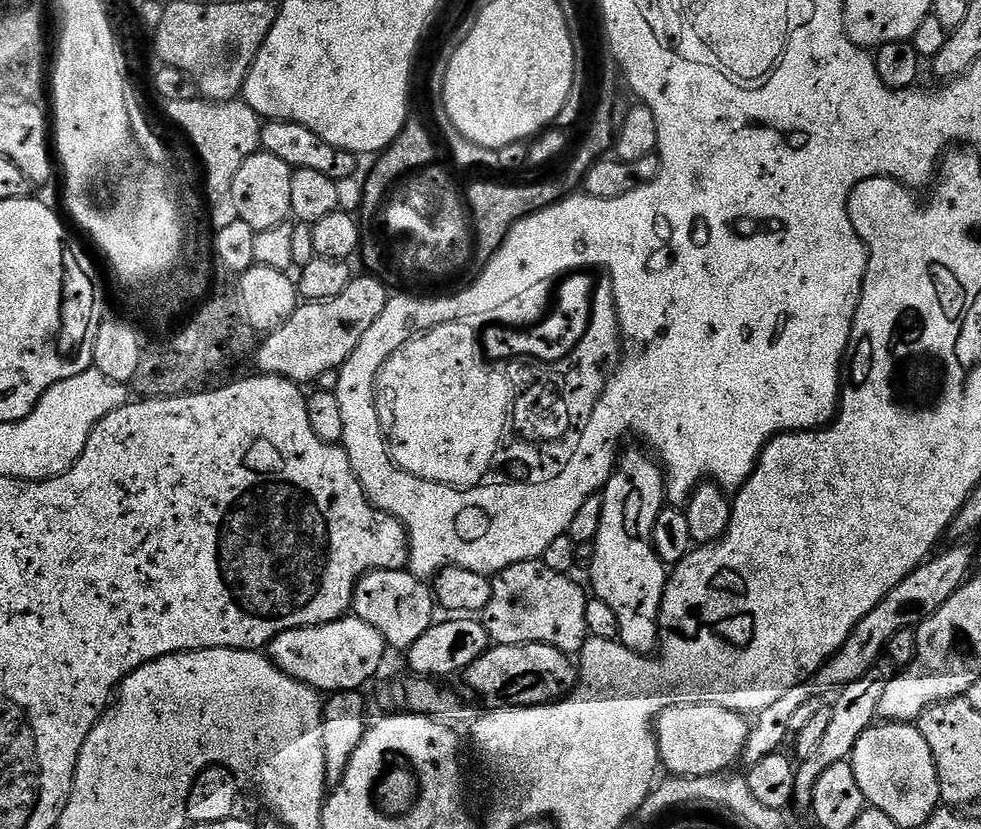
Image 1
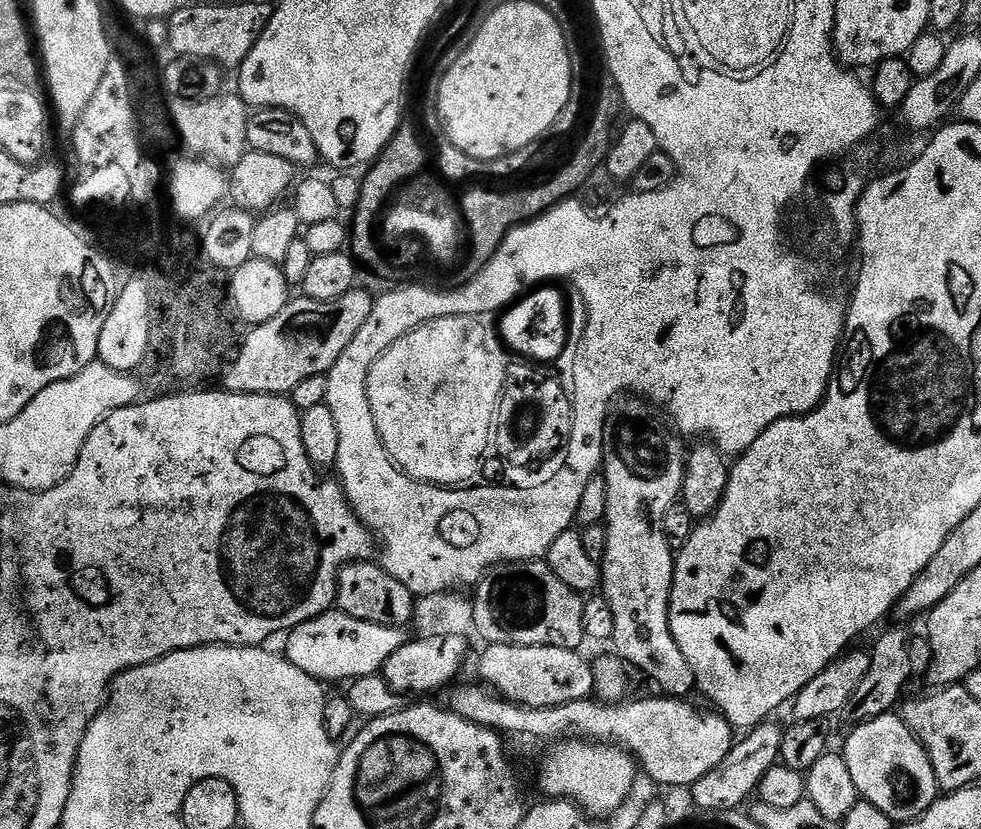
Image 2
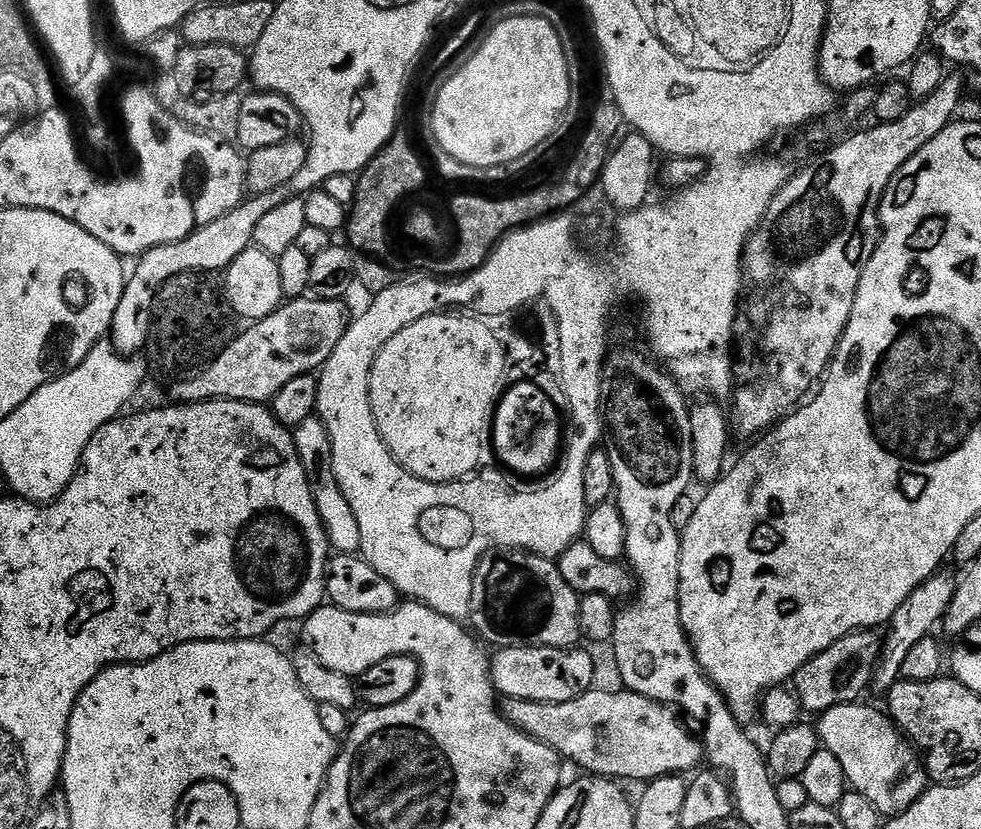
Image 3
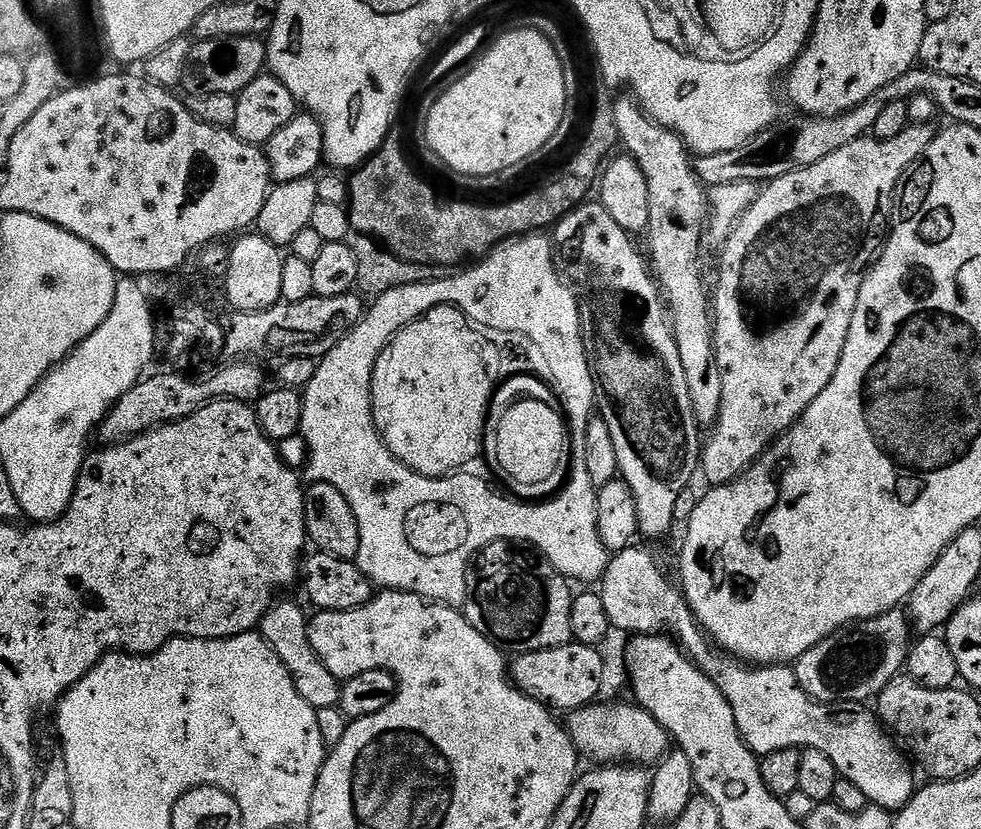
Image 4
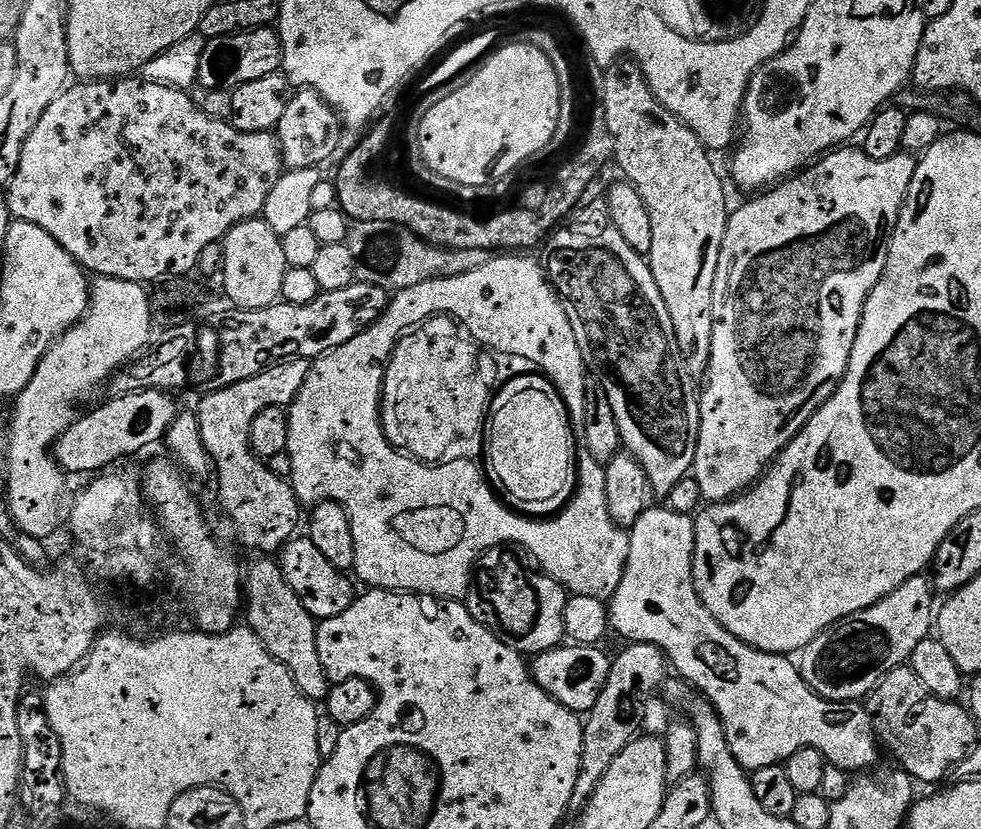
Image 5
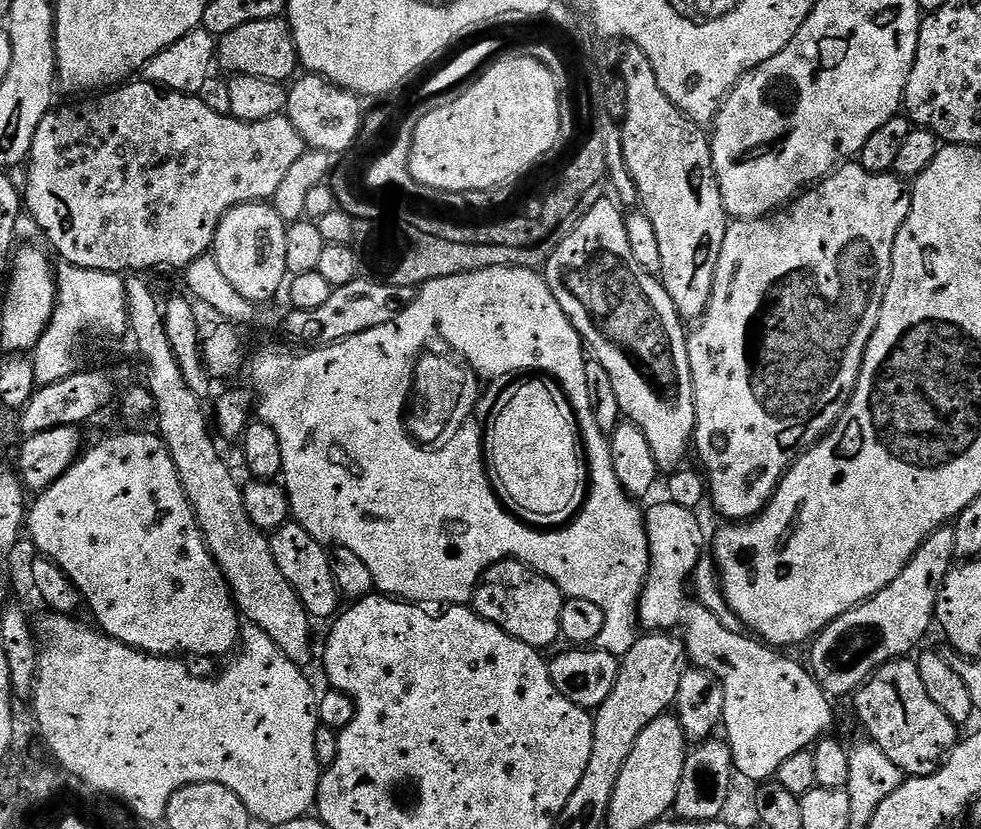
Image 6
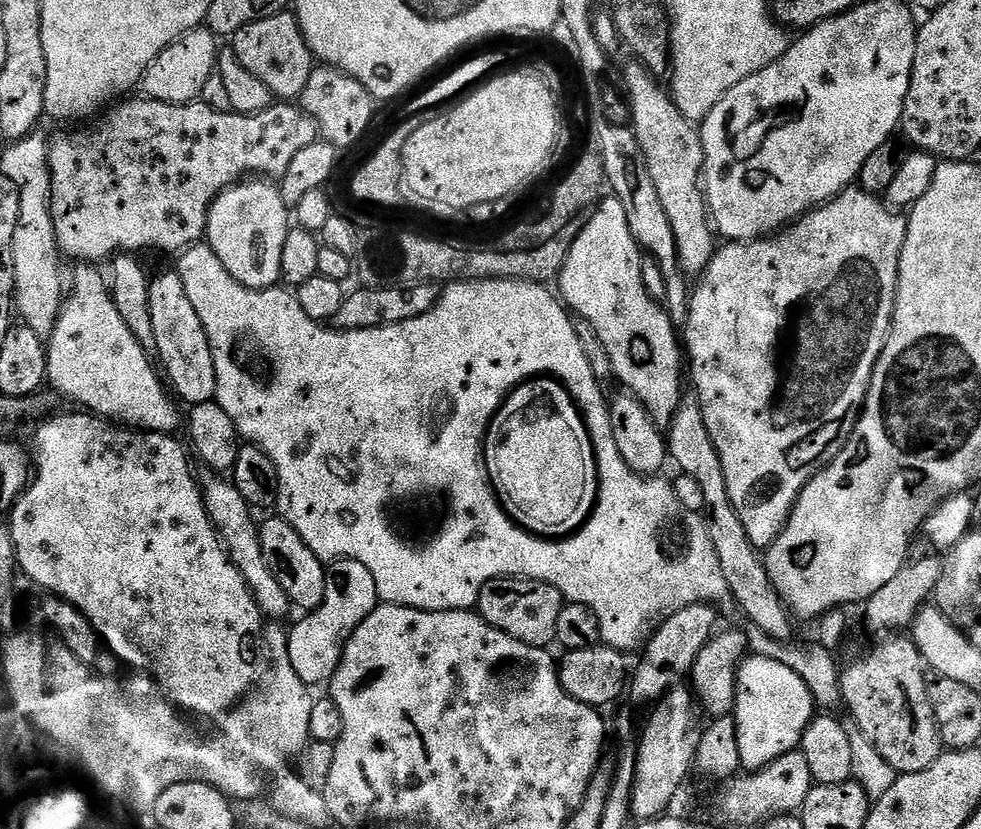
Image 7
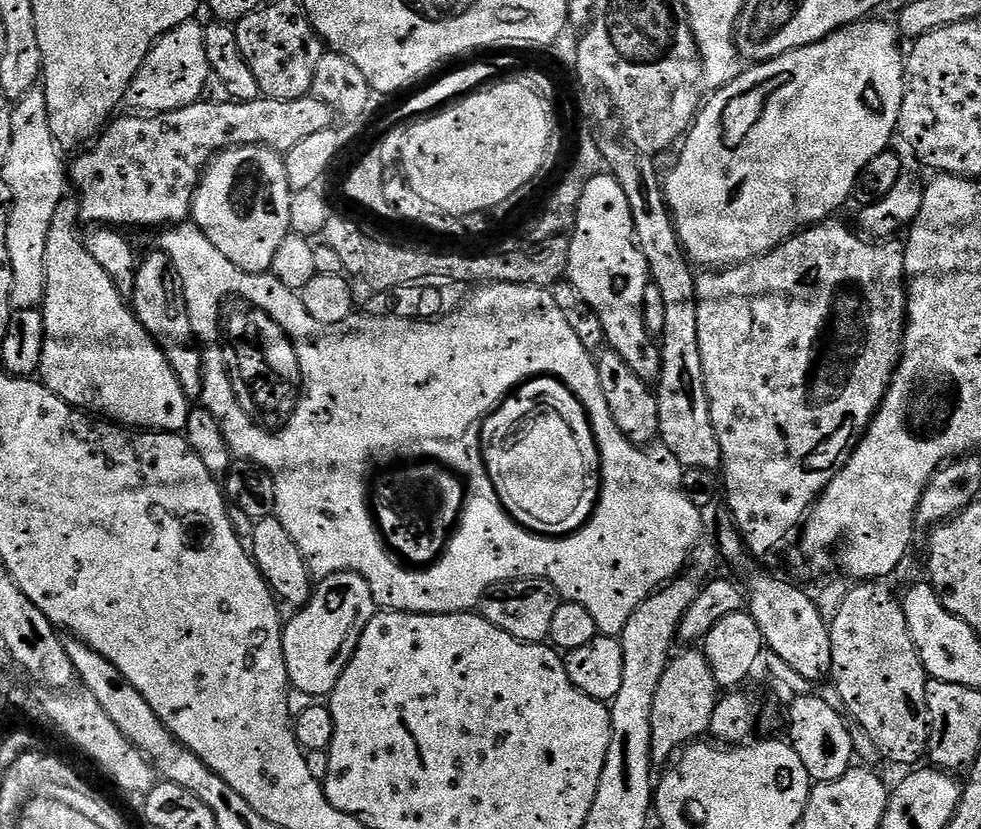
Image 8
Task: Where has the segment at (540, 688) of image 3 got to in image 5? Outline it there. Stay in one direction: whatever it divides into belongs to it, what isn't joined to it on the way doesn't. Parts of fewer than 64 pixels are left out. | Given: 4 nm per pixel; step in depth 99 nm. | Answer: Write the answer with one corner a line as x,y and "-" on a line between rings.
568,642
558,648
535,653
530,664
532,676
538,682
538,686
542,686
546,694
550,694
550,698
554,698
574,713
587,714
592,711
594,702
598,702
598,694
602,694
606,678
610,678
613,657
607,656
604,650
600,646

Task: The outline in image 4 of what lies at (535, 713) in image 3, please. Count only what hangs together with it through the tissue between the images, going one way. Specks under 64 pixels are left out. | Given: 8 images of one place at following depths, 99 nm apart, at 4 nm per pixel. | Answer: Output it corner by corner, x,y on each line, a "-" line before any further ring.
593,702
586,708
579,708
576,712
567,713
566,727
570,738
574,742
577,753
584,756
596,766
655,766
668,755
670,751
670,737
658,721
647,710
635,702
629,704
600,704

